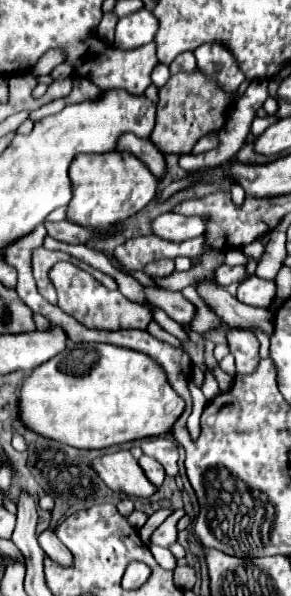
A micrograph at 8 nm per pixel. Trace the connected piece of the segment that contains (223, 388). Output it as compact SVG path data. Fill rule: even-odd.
M220 367L211 369L210 372L217 380L221 393L227 392L231 389L234 384L234 377L223 372Z

